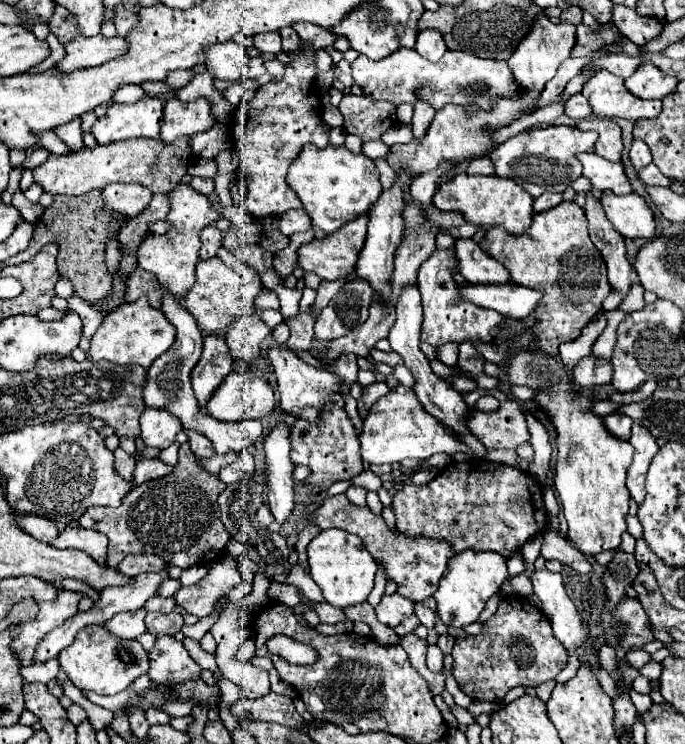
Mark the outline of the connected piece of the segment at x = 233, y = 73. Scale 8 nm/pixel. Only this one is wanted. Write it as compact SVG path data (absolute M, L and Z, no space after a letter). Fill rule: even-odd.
M236 41L212 45L210 49L206 49L206 55L208 55L206 65L216 79L238 81L248 73L250 55Z

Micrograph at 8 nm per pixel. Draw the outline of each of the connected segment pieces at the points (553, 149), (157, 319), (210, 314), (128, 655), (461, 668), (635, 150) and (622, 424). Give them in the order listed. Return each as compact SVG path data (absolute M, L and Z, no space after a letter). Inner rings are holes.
M550 125L510 137L508 141L492 149L490 159L496 167L498 177L510 177L512 181L518 181L518 185L530 191L532 197L540 197L542 193L562 193L566 187L572 185L572 181L582 175L582 165L576 159L576 153L592 151L596 139L598 133L594 131Z
M140 297L132 303L122 303L114 313L104 317L102 325L98 327L98 331L90 341L88 355L94 361L106 359L118 365L142 365L144 369L148 369L156 357L160 357L164 351L170 349L174 337L176 329L166 319L166 315L160 309L150 307L146 297Z
M221 247L217 251L217 256L228 266L224 265L218 257L208 259L208 261L200 261L198 269L196 269L196 283L194 289L190 289L190 293L186 295L186 309L194 315L196 323L200 325L200 331L204 335L208 333L224 333L230 327L230 321L236 315L242 313L254 313L254 299L260 293L262 282L259 274L255 269L243 269L243 264L247 264L236 259L226 249Z
M88 625L82 631L78 631L78 637L74 639L72 645L68 645L60 655L58 655L60 667L68 673L70 681L82 689L82 691L94 691L98 695L116 695L124 691L128 685L134 683L140 675L148 671L148 653L142 649L142 645L136 639L120 639L112 635L104 625Z
M504 597L498 611L482 625L478 635L458 637L452 649L452 675L462 693L478 701L502 701L512 687L538 687L554 679L566 665L566 649L554 637L550 621L526 597ZM514 647L516 657L510 655Z
M634 139L632 147L630 147L630 159L632 159L632 165L636 167L636 171L640 171L648 163L652 163L652 155L650 155L648 145L640 139Z
M614 413L614 415L604 417L604 421L610 433L614 433L620 439L630 439L630 427L634 423L630 417L626 417L624 413Z

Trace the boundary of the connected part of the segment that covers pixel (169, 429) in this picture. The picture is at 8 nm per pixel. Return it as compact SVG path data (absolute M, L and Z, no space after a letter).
M144 409L140 417L140 437L146 447L166 449L174 443L180 431L182 425L178 425L170 413L162 413L160 409Z

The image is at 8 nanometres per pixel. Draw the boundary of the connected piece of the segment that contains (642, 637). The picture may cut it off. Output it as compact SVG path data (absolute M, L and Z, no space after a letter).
M624 597L624 601L614 611L616 619L626 625L626 637L620 641L622 647L642 647L644 643L652 641L652 633L648 629L648 617L638 599Z

